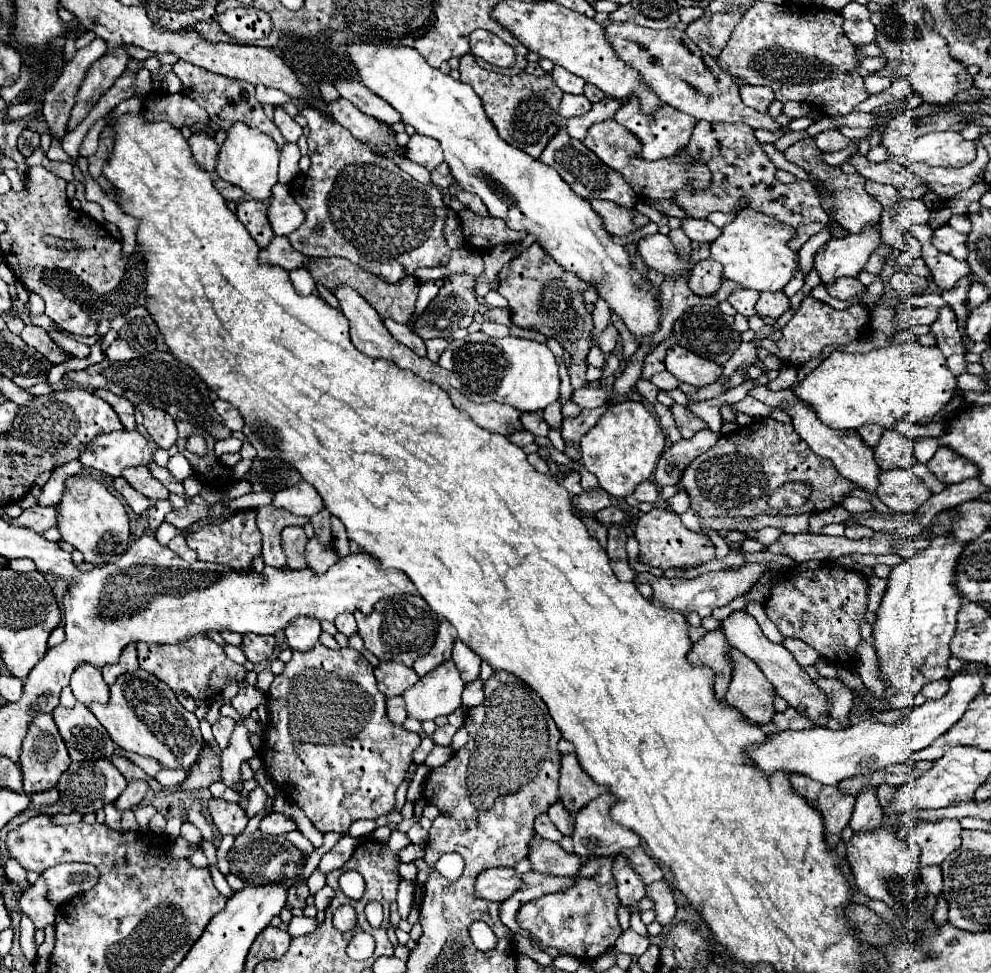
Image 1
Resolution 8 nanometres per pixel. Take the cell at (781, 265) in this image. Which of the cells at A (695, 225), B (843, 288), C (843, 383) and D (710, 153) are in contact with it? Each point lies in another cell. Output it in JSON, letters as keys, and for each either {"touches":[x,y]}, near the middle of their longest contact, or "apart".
{"A":{"touches":[717,237]},"B":"apart","C":"apart","D":{"touches":[780,221]}}

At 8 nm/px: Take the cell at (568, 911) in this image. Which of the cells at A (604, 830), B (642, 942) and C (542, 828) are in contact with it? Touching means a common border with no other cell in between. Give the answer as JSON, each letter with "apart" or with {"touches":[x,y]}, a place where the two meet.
{"A":{"touches":[602,856]},"B":{"touches":[616,940]},"C":"apart"}

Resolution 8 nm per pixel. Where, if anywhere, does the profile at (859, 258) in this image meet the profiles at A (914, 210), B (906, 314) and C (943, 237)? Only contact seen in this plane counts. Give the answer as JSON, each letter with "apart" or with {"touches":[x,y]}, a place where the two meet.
{"A":{"touches":[880,234]},"B":"apart","C":"apart"}

